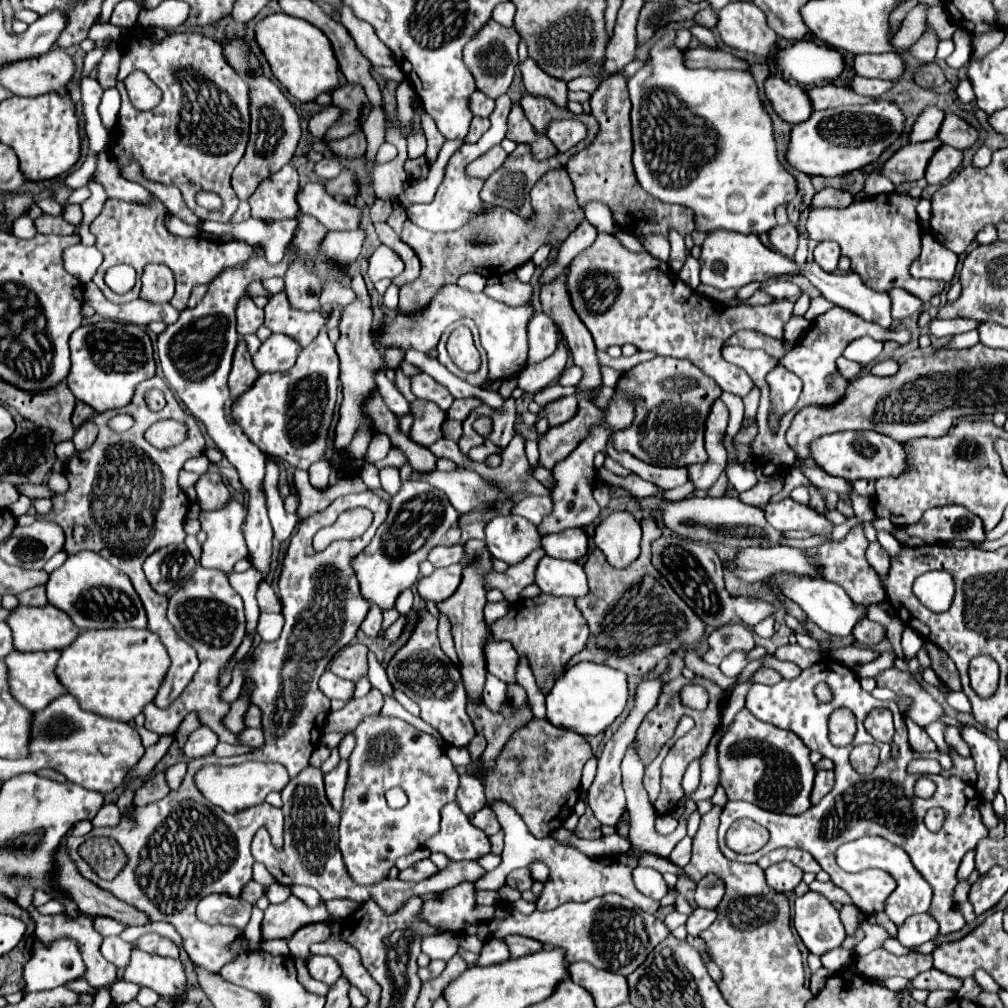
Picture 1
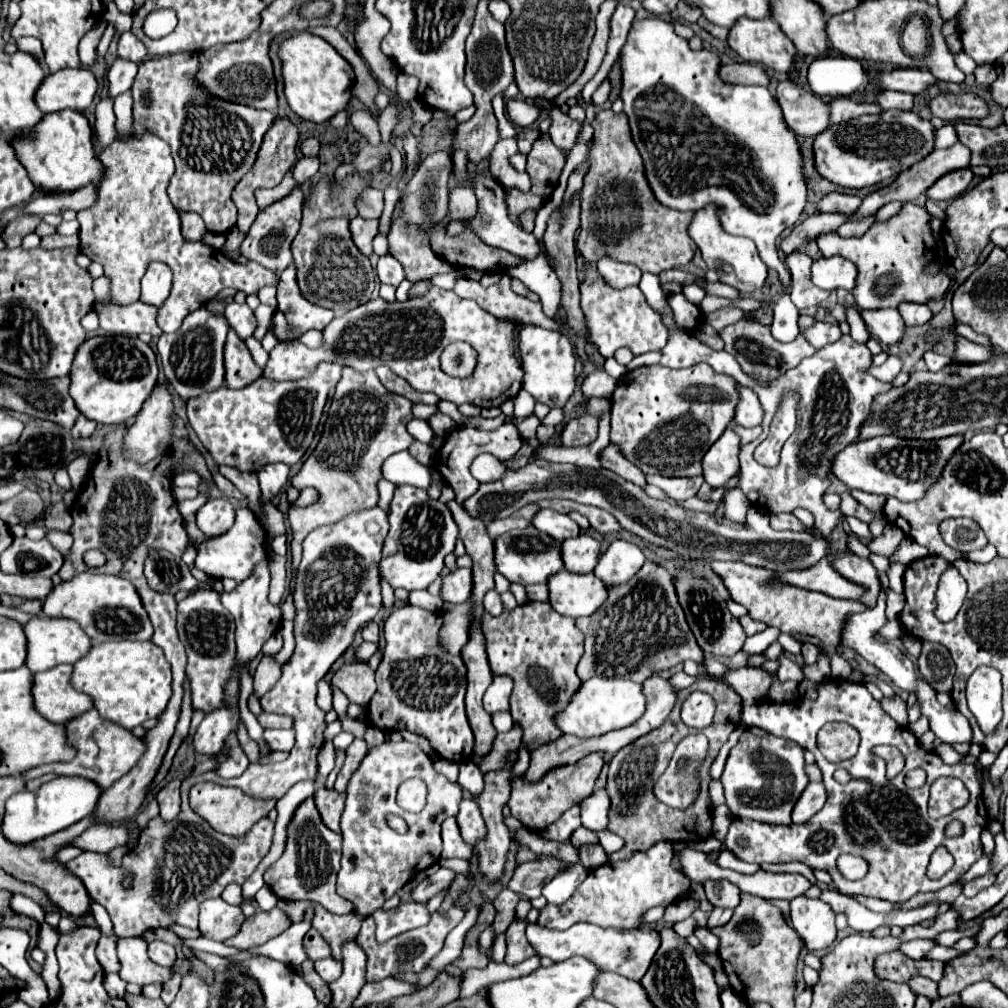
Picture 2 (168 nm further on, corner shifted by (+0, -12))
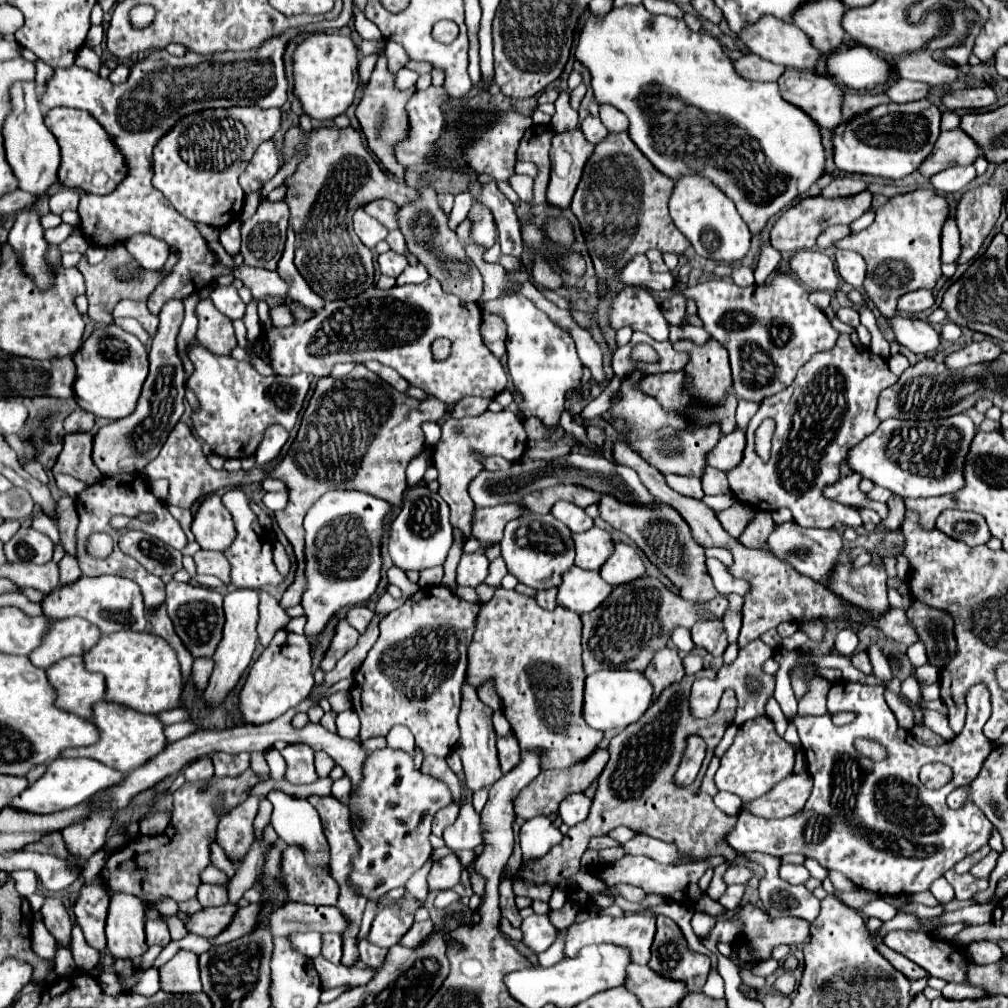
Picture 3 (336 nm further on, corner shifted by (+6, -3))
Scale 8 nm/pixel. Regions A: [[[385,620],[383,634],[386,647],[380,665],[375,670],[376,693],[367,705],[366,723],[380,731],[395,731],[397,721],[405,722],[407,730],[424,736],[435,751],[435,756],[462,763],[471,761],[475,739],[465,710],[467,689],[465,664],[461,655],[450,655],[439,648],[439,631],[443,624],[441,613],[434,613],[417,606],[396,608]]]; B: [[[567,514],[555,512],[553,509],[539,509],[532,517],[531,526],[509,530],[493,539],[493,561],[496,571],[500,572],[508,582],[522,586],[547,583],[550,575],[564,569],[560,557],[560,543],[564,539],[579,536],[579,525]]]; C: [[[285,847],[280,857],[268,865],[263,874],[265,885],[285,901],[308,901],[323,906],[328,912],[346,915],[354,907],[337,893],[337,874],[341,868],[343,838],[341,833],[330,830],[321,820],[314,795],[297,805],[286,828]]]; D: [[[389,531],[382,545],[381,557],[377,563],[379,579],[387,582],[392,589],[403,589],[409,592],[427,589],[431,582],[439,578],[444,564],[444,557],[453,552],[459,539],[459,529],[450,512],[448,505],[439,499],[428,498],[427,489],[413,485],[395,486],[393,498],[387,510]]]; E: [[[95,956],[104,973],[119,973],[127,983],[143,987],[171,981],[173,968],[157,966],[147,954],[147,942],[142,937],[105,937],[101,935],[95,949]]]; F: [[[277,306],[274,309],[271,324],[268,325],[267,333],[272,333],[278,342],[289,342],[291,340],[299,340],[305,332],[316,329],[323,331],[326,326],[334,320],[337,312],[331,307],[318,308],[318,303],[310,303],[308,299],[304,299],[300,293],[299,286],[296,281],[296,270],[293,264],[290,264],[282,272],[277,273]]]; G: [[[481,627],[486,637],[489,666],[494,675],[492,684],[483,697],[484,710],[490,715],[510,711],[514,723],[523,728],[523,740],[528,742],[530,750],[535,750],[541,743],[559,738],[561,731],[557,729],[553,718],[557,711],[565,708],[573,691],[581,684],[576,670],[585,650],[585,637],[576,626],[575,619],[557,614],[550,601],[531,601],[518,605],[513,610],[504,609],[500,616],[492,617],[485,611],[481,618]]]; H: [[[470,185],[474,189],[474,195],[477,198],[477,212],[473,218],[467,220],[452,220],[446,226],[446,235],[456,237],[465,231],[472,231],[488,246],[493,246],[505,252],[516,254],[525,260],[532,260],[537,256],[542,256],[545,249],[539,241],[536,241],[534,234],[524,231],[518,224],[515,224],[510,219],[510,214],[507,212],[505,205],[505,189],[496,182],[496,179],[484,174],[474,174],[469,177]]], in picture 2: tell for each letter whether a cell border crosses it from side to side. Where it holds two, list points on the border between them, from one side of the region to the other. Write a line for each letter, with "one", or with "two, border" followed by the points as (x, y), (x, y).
A: one
B: two, border (531, 526), (533, 525), (540, 532), (546, 533), (559, 543)
C: one
D: one
E: two, border (118, 938), (116, 940), (116, 952), (120, 965), (119, 972)
F: one
G: two, border (494, 675), (507, 674), (512, 678), (513, 686), (509, 696), (509, 710)
H: one

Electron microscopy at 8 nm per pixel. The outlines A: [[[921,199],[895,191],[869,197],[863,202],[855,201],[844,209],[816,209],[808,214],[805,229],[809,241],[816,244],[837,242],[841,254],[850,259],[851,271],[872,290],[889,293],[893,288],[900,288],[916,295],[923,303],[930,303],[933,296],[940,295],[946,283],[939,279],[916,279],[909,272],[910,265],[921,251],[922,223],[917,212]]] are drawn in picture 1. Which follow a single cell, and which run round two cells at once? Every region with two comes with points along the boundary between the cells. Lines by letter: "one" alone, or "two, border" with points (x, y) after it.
A: one

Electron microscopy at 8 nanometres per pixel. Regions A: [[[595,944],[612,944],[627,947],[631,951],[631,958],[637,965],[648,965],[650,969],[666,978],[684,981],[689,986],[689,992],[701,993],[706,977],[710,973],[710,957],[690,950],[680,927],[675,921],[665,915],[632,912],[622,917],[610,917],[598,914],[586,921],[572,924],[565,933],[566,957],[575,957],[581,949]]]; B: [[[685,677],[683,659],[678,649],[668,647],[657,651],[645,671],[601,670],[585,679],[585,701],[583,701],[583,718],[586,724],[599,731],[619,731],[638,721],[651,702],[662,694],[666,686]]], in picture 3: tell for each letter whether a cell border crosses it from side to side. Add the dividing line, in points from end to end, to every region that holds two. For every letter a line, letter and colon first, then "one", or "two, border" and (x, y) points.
A: two, border (656, 917), (656, 930), (647, 964)
B: two, border (643, 672), (653, 687), (652, 696), (654, 698)

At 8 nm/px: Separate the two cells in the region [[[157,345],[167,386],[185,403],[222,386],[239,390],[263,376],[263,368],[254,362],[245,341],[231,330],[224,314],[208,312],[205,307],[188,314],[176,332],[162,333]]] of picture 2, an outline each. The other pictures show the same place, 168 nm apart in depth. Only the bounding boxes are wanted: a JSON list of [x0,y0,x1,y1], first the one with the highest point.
[[157,307,230,403],[224,330,263,390]]

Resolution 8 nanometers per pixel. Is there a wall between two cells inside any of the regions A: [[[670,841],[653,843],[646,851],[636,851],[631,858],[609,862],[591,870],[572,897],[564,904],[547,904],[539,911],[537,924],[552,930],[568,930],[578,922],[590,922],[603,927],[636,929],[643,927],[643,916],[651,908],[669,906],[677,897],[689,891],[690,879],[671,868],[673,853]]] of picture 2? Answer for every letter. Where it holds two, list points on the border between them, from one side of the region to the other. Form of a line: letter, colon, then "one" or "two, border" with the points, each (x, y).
A: one

